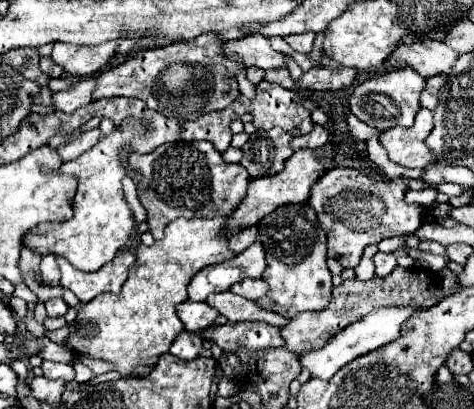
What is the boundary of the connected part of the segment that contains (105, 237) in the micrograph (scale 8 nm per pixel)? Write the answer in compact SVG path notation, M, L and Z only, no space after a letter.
M127 119L119 127L115 127L113 133L103 135L93 149L89 149L73 161L63 163L59 171L71 173L79 181L73 199L75 215L65 223L39 223L35 229L31 229L31 233L23 237L23 243L39 253L61 255L81 271L97 271L103 265L107 265L117 255L117 251L121 251L127 245L135 229L133 211L125 201L121 181L129 177L135 183L139 183L143 177L137 169L131 169L129 165L129 155L135 153L131 149L131 141L133 137L143 133L147 133L147 123L143 119Z

